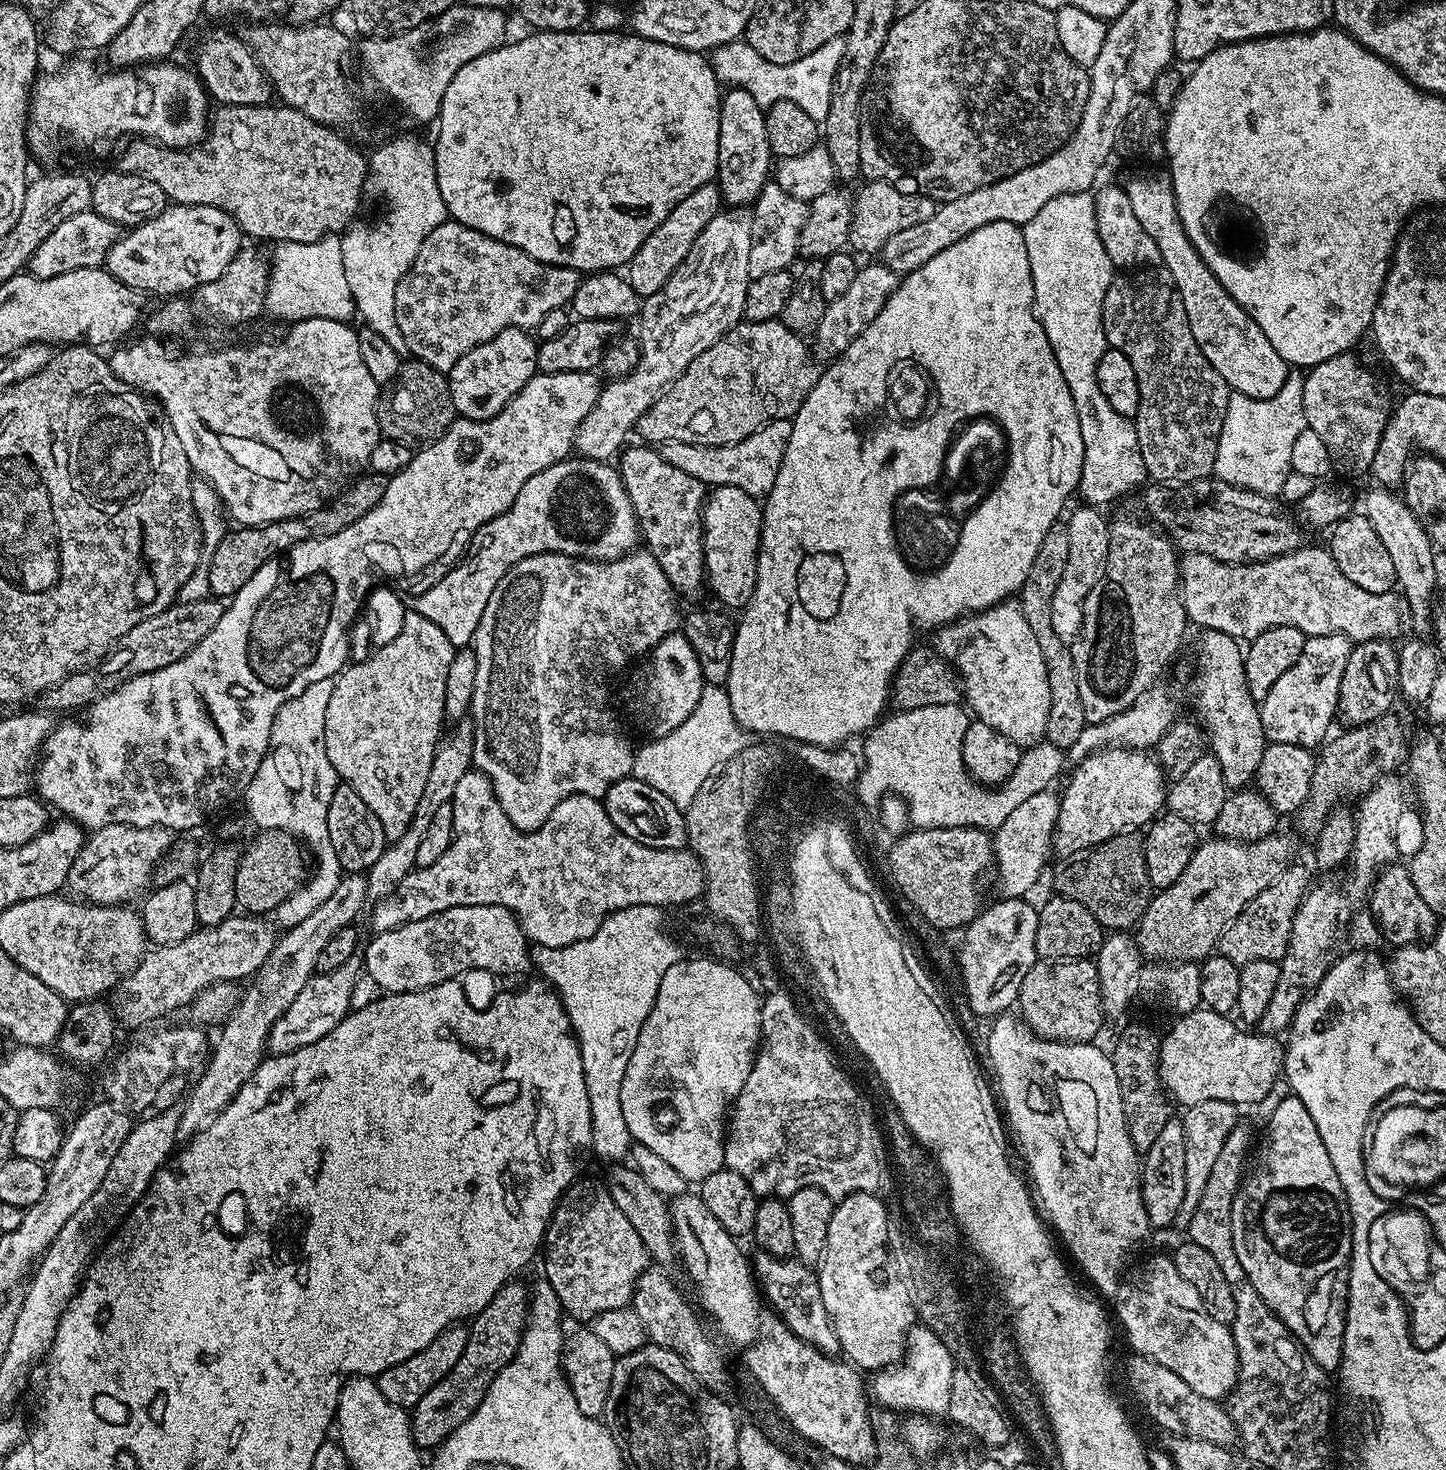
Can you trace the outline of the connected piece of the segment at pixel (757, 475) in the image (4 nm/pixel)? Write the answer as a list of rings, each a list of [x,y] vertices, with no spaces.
[[[775,420],[742,442],[726,446],[670,442],[663,445],[662,451],[666,462],[676,464],[678,470],[695,474],[705,486],[738,486],[738,490],[746,490],[746,494],[764,498],[774,486],[774,478],[778,478],[778,470],[786,454],[786,442],[790,442],[791,429],[791,420]]]

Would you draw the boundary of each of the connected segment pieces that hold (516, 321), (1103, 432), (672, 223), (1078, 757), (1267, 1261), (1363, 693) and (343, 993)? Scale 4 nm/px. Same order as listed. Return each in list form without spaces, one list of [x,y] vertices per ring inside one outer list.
[[[449,218],[434,230],[430,230],[426,242],[422,242],[422,246],[418,250],[418,258],[414,258],[410,270],[398,282],[398,290],[394,290],[394,318],[398,322],[398,330],[402,330],[402,338],[406,338],[408,352],[415,359],[426,362],[438,369],[439,372],[447,374],[456,365],[458,358],[462,358],[462,354],[466,354],[474,346],[494,338],[502,330],[507,328],[535,329],[536,324],[542,322],[542,318],[546,318],[546,314],[550,314],[550,310],[558,310],[571,305],[574,298],[574,290],[578,290],[581,279],[581,273],[575,272],[573,268],[559,268],[553,264],[538,262],[538,258],[530,258],[530,254],[518,250],[518,246],[510,246],[506,242],[498,242],[478,230],[470,230],[470,226],[462,226],[457,220]]]
[[[1091,191],[1058,194],[1058,198],[1050,198],[1050,202],[1046,202],[1046,206],[1042,206],[1042,210],[1038,210],[1038,214],[1034,214],[1034,218],[1023,225],[1023,229],[1026,254],[1030,258],[1030,274],[1034,282],[1032,307],[1040,319],[1042,330],[1046,330],[1054,358],[1058,358],[1058,370],[1062,370],[1062,378],[1066,378],[1066,386],[1070,386],[1074,410],[1078,410],[1078,426],[1082,430],[1082,474],[1078,496],[1088,506],[1112,504],[1119,496],[1134,491],[1136,487],[1139,489],[1149,479],[1149,474],[1142,462],[1135,423],[1127,416],[1114,414],[1110,402],[1106,402],[1106,397],[1098,387],[1098,362],[1108,348],[1102,322],[1102,302],[1106,298],[1106,290],[1110,290],[1114,267],[1098,234],[1094,195]]]
[[[713,182],[698,186],[694,194],[686,194],[686,198],[682,198],[682,202],[678,202],[678,206],[674,206],[674,210],[666,214],[666,222],[662,222],[658,230],[654,230],[654,234],[650,234],[650,238],[646,238],[646,242],[638,246],[638,250],[626,265],[630,286],[634,286],[634,290],[641,298],[658,294],[658,290],[662,290],[662,286],[670,282],[674,270],[682,266],[682,258],[690,254],[690,246],[694,246],[698,234],[706,230],[710,218],[714,218],[721,210],[720,186],[719,183]]]
[[[1157,682],[1140,694],[1138,701],[1134,702],[1134,706],[1127,708],[1126,711],[1122,711],[1122,713],[1116,714],[1113,718],[1108,718],[1104,722],[1085,723],[1082,732],[1078,734],[1077,741],[1071,748],[1067,749],[1067,759],[1071,763],[1079,764],[1086,757],[1092,756],[1093,753],[1109,747],[1147,751],[1156,746],[1177,718],[1175,698],[1170,695],[1169,688],[1163,682]]]
[[[1290,1095],[1279,1103],[1274,1114],[1266,1120],[1268,1126],[1268,1145],[1260,1156],[1260,1164],[1251,1165],[1240,1191],[1234,1198],[1232,1207],[1232,1237],[1234,1250],[1238,1254],[1238,1262],[1242,1262],[1244,1276],[1252,1283],[1254,1290],[1270,1306],[1274,1315],[1285,1324],[1289,1332],[1296,1338],[1296,1343],[1307,1352],[1309,1358],[1332,1374],[1340,1367],[1342,1350],[1344,1349],[1344,1313],[1348,1311],[1348,1269],[1352,1262],[1352,1217],[1348,1214],[1348,1199],[1344,1193],[1342,1182],[1338,1182],[1338,1170],[1334,1170],[1334,1162],[1330,1162],[1330,1153],[1322,1142],[1322,1134],[1318,1134],[1318,1126],[1314,1126],[1314,1118],[1310,1118],[1310,1110],[1306,1110],[1306,1102],[1302,1098]]]
[[[1391,639],[1387,640],[1362,640],[1352,645],[1352,653],[1350,658],[1346,661],[1346,670],[1342,670],[1342,684],[1340,686],[1340,702],[1338,705],[1338,720],[1339,723],[1344,723],[1344,726],[1359,726],[1362,724],[1369,724],[1378,718],[1389,715],[1393,711],[1392,703],[1395,702],[1396,696],[1398,700],[1398,681],[1400,679],[1400,654],[1397,645]]]
[[[357,951],[342,962],[337,970],[315,973],[302,988],[298,998],[271,1028],[267,1049],[273,1055],[292,1053],[325,1037],[351,1011],[354,986],[363,973],[363,964],[363,953]]]

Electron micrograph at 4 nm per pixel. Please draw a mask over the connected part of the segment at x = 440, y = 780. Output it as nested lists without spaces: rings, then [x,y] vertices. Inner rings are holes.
[[[460,722],[453,728],[456,729],[453,730],[452,737],[449,740],[447,737],[436,749],[436,757],[430,766],[430,778],[426,778],[426,790],[422,790],[422,798],[418,798],[418,810],[414,810],[414,818],[410,818],[410,826],[406,830],[406,834],[402,834],[402,838],[391,841],[385,847],[382,858],[378,858],[378,862],[374,862],[374,866],[366,873],[366,879],[368,879],[366,896],[369,901],[382,900],[392,894],[398,886],[398,882],[402,882],[402,878],[406,878],[406,874],[410,874],[416,867],[418,845],[422,843],[422,837],[426,835],[430,821],[434,819],[434,813],[442,805],[451,801],[454,790],[458,787],[458,781],[462,779],[462,774],[466,774],[473,767],[473,725],[468,722]]]

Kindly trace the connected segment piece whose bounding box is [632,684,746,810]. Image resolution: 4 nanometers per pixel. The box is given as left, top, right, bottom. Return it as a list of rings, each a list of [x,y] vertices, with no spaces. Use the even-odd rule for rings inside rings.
[[[705,684],[698,698],[698,706],[690,710],[690,718],[660,735],[664,736],[635,749],[632,775],[646,782],[646,786],[654,786],[654,790],[666,794],[666,798],[670,798],[670,802],[674,802],[681,810],[694,802],[694,794],[698,794],[702,782],[715,776],[722,765],[730,762],[734,754],[746,747],[746,732],[730,710],[728,689],[718,684]]]

